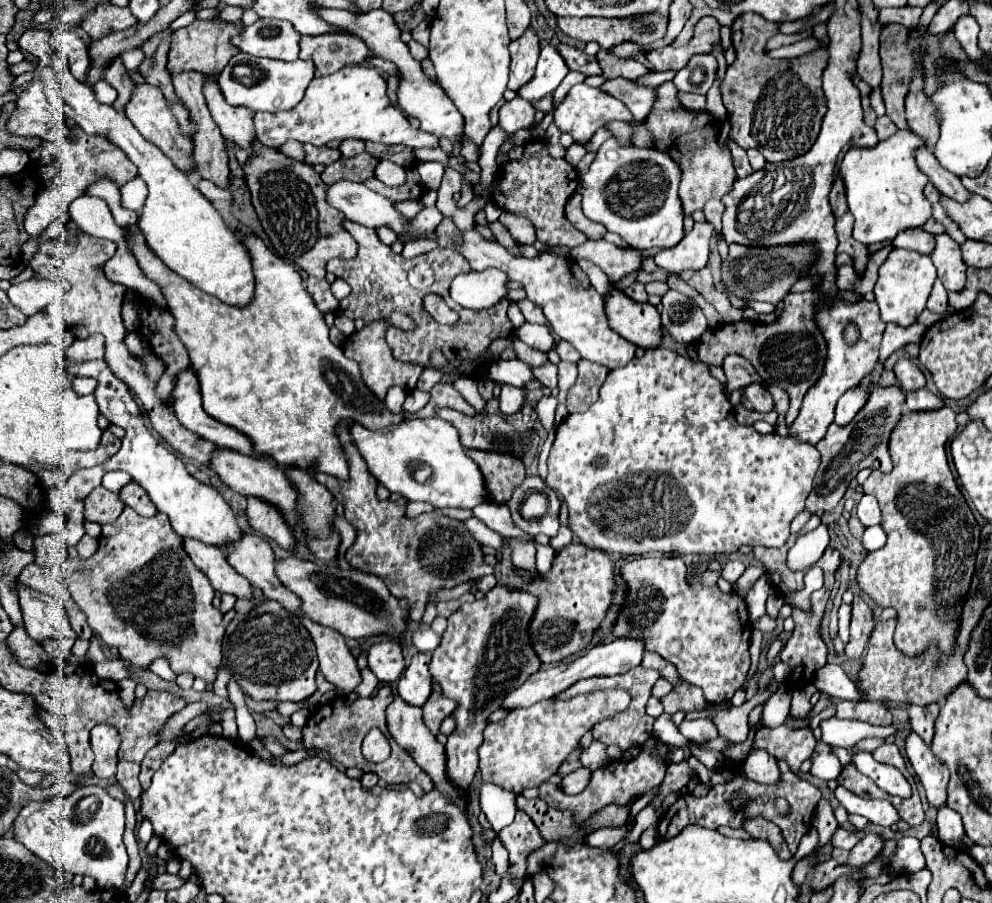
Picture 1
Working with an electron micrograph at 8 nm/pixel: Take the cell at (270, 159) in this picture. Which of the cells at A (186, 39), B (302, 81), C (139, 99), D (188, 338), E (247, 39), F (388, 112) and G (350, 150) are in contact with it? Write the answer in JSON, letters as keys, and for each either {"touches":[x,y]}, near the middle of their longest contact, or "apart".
{"A":"apart","B":"apart","C":"apart","D":{"touches":[285,259]},"E":"apart","F":{"touches":[268,145]},"G":"apart"}

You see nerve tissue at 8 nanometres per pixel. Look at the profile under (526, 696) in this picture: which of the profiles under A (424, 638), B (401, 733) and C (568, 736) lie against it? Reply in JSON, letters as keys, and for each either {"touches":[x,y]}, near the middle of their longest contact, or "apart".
{"A":"apart","B":"apart","C":{"touches":[534,703]}}

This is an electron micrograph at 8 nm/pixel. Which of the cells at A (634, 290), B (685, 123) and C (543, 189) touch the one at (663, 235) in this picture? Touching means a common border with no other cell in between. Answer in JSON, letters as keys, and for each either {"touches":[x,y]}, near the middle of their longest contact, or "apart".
{"A":"apart","B":{"touches":[680,178]},"C":{"touches":[578,183]}}

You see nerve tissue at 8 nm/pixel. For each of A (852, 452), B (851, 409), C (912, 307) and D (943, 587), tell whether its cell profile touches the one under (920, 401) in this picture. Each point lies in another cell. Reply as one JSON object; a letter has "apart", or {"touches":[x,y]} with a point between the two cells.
{"A":{"touches":[904,399]},"B":"apart","C":"apart","D":{"touches":[925,409]}}

